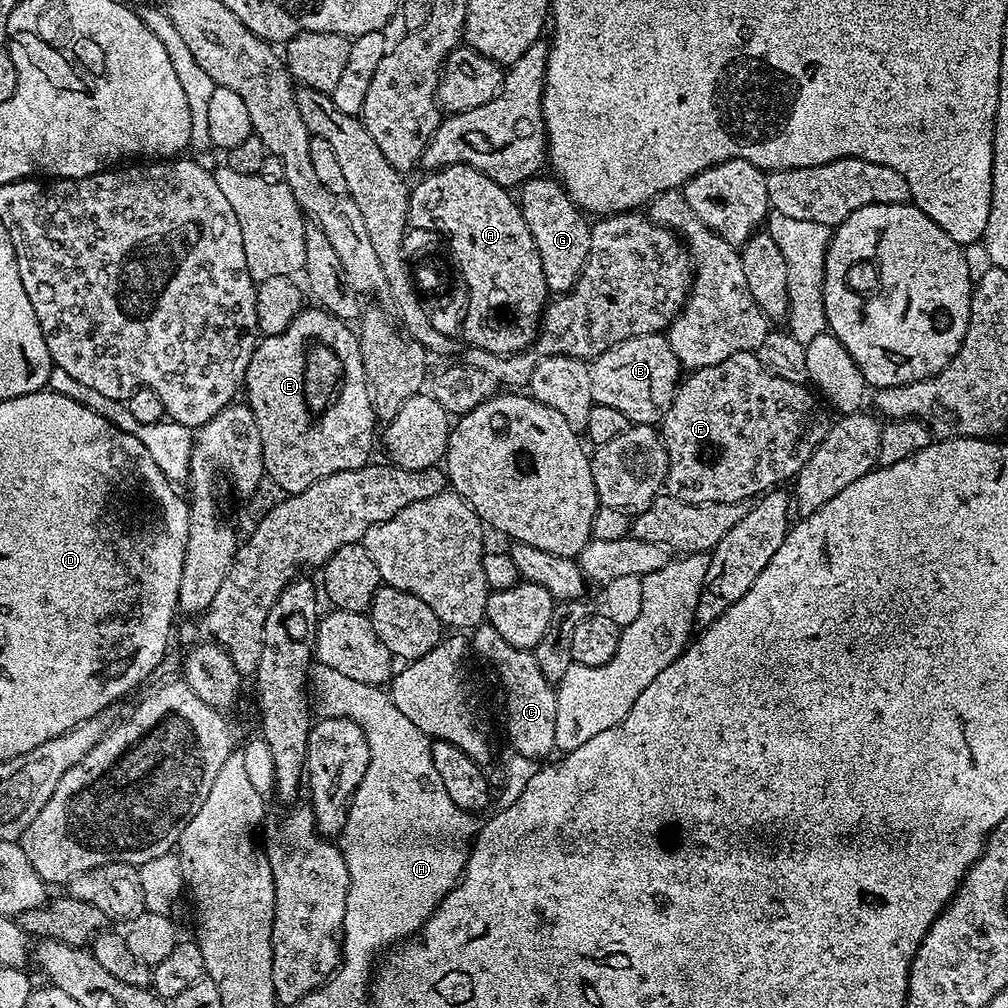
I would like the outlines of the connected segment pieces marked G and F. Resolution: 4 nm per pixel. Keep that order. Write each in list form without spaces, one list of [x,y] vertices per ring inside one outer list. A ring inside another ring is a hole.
[[[537,174],[519,185],[518,203],[520,212],[526,218],[526,226],[534,238],[534,246],[538,246],[538,258],[542,258],[542,274],[546,274],[549,293],[571,292],[590,254],[592,224],[589,217],[576,207],[559,180],[555,178],[547,180],[544,174]]]
[[[739,352],[714,366],[697,368],[691,373],[692,376],[683,381],[676,389],[676,399],[672,401],[672,409],[669,410],[662,421],[662,437],[664,446],[669,456],[669,472],[666,483],[667,495],[676,496],[687,504],[713,504],[714,502],[748,502],[761,494],[775,489],[783,480],[791,481],[806,466],[808,459],[818,450],[818,446],[826,438],[830,427],[830,419],[824,413],[825,405],[818,401],[817,393],[811,387],[786,382],[786,378],[778,378],[778,374],[770,374],[766,366],[756,357],[755,352]]]

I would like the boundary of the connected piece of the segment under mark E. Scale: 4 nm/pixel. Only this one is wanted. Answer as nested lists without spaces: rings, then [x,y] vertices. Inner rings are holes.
[[[319,306],[305,307],[298,315],[286,326],[284,332],[279,332],[273,336],[264,336],[257,343],[254,354],[250,358],[250,366],[248,373],[244,376],[244,384],[246,392],[248,388],[248,397],[246,403],[252,409],[254,418],[258,422],[258,434],[262,438],[262,454],[264,455],[264,471],[267,479],[273,480],[278,487],[281,488],[281,493],[291,494],[306,490],[306,486],[310,486],[314,482],[318,482],[322,478],[326,478],[335,472],[342,470],[354,470],[360,468],[363,464],[369,463],[372,452],[372,435],[377,435],[378,421],[372,403],[370,402],[370,394],[366,386],[366,374],[362,370],[362,354],[360,353],[360,341],[357,333],[352,332],[345,321],[340,320],[336,316],[331,316],[330,313],[324,311]]]

